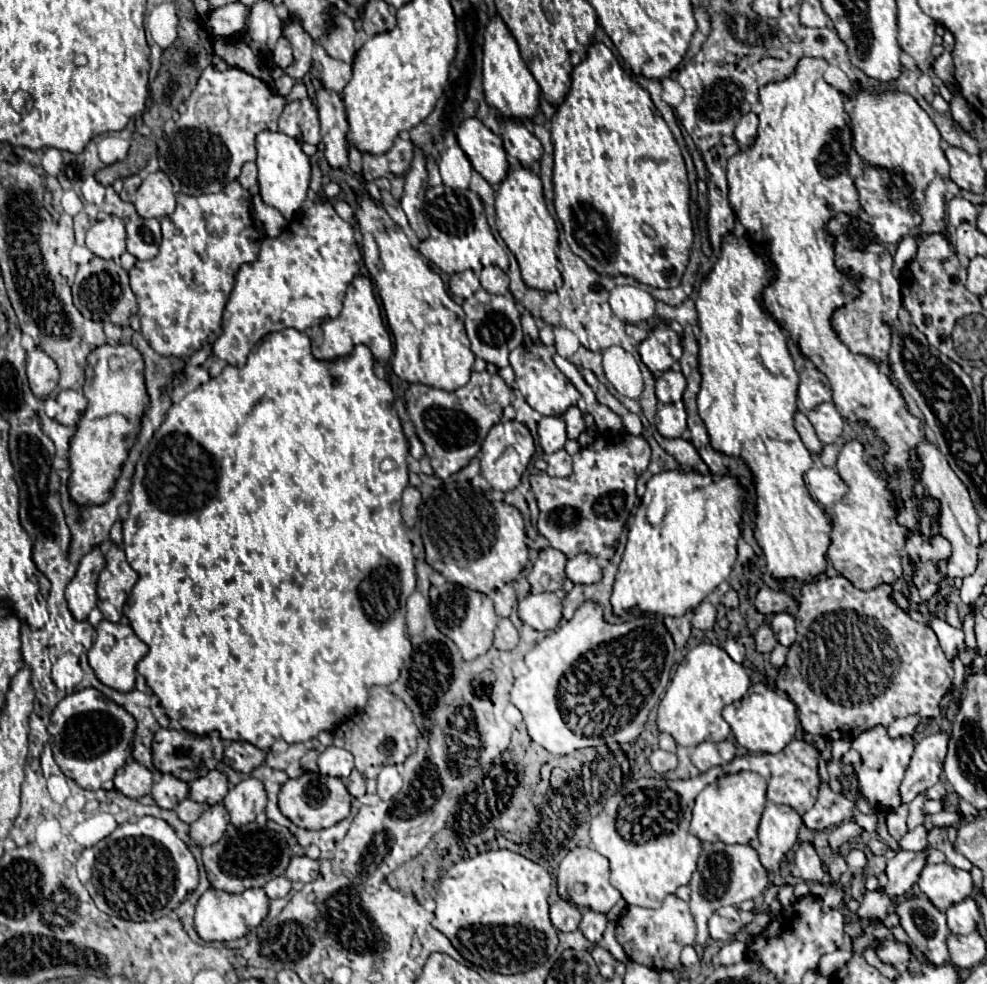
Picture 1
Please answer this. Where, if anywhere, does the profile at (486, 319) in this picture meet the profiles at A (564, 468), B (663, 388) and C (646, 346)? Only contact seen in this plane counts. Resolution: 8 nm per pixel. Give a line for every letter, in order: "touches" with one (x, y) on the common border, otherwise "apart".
A: apart
B: apart
C: apart

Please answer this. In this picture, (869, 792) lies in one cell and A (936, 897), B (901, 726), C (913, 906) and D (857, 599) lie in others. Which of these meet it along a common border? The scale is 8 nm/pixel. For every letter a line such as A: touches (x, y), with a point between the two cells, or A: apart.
A: apart
B: touches (897, 737)
C: apart
D: touches (869, 729)

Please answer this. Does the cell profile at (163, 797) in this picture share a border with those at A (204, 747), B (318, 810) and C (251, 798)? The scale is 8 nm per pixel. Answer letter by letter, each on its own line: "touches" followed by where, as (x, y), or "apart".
A: touches (175, 777)
B: apart
C: apart

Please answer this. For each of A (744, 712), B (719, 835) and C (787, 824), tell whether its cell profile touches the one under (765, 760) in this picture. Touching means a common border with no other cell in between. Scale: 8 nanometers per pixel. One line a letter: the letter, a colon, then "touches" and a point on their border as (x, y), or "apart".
A: touches (770, 752)
B: touches (764, 779)
C: touches (786, 805)

